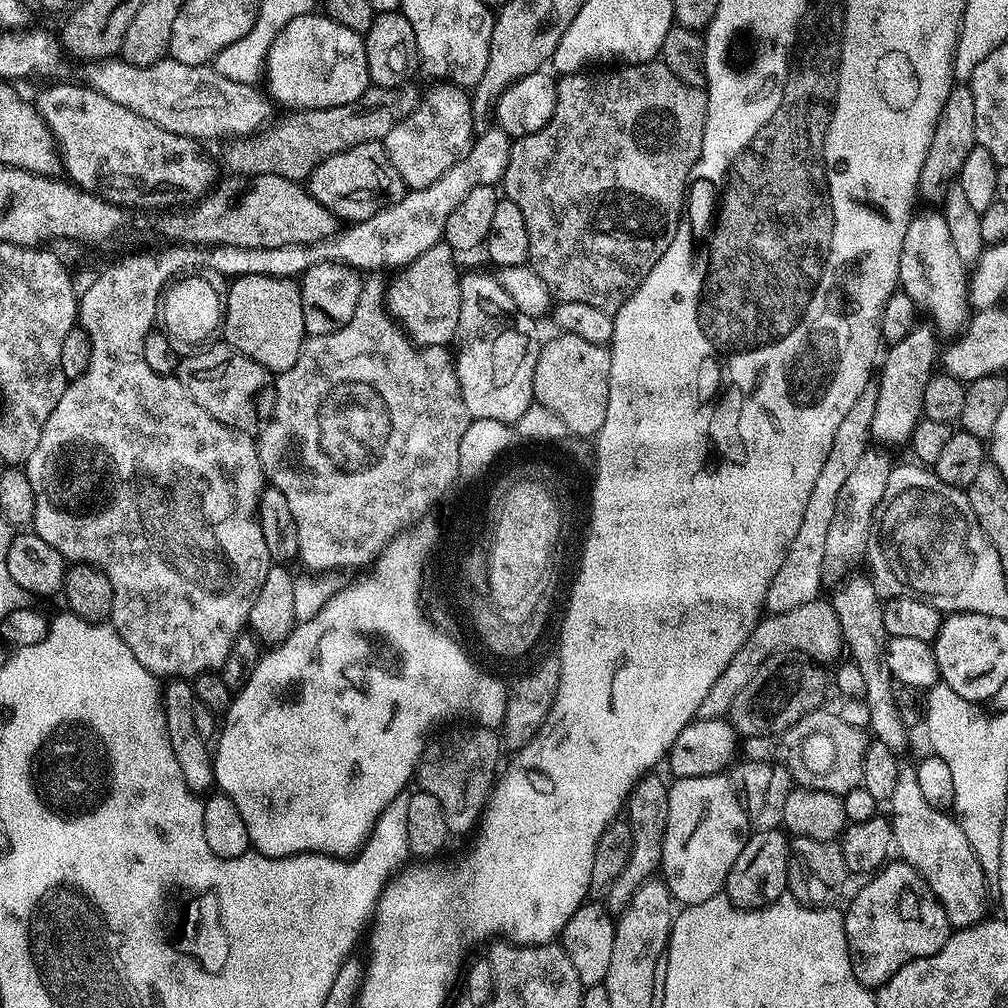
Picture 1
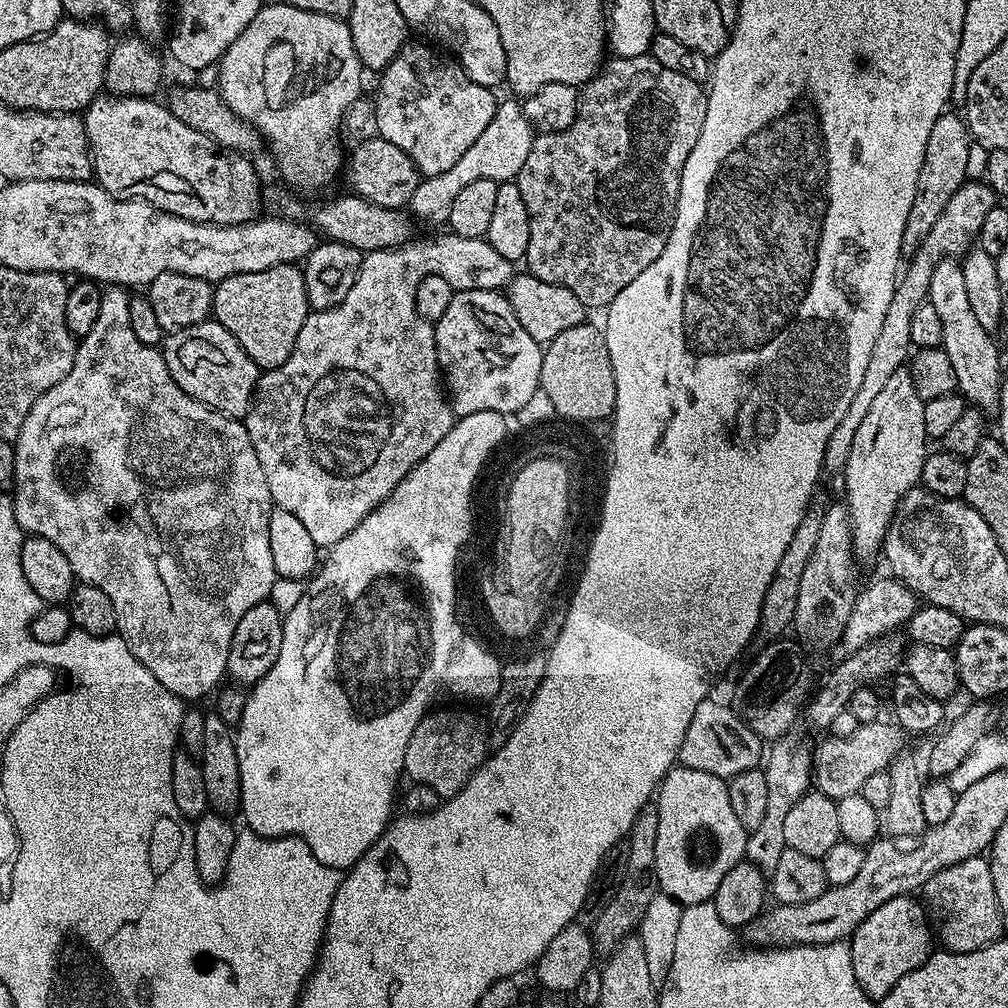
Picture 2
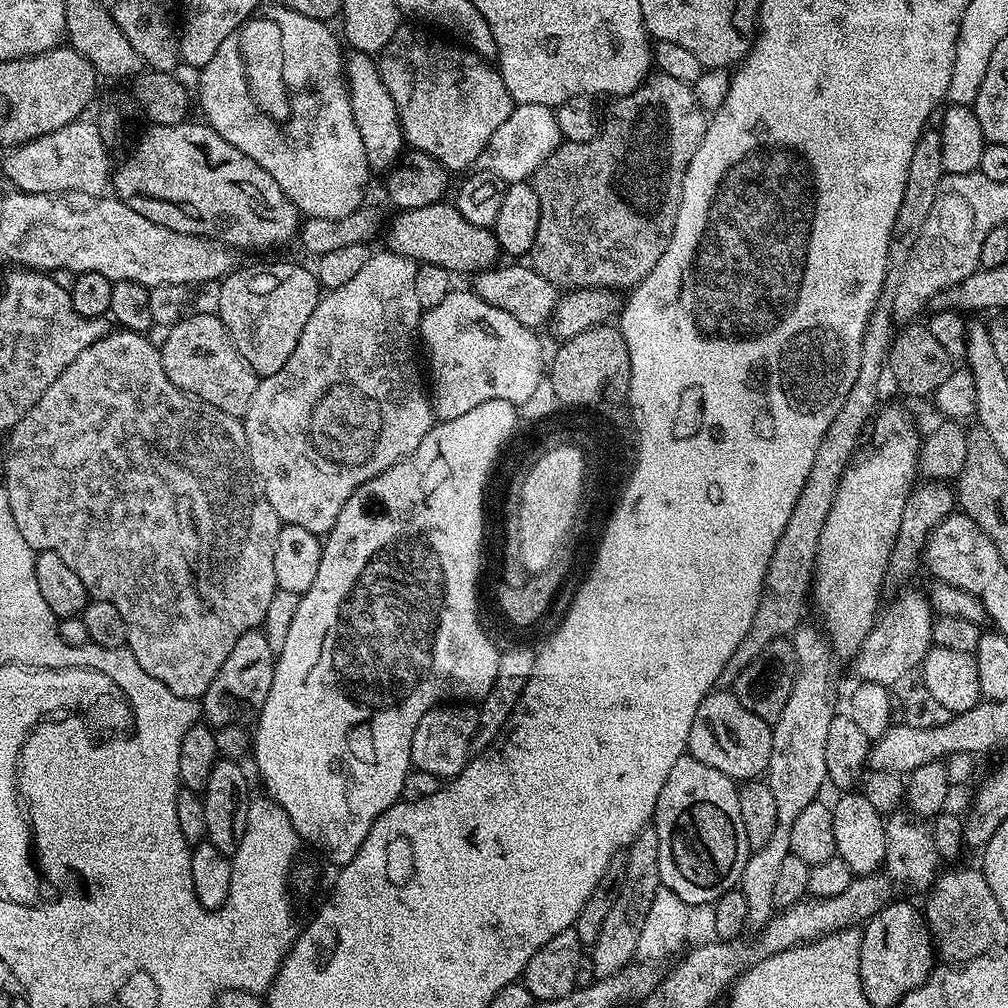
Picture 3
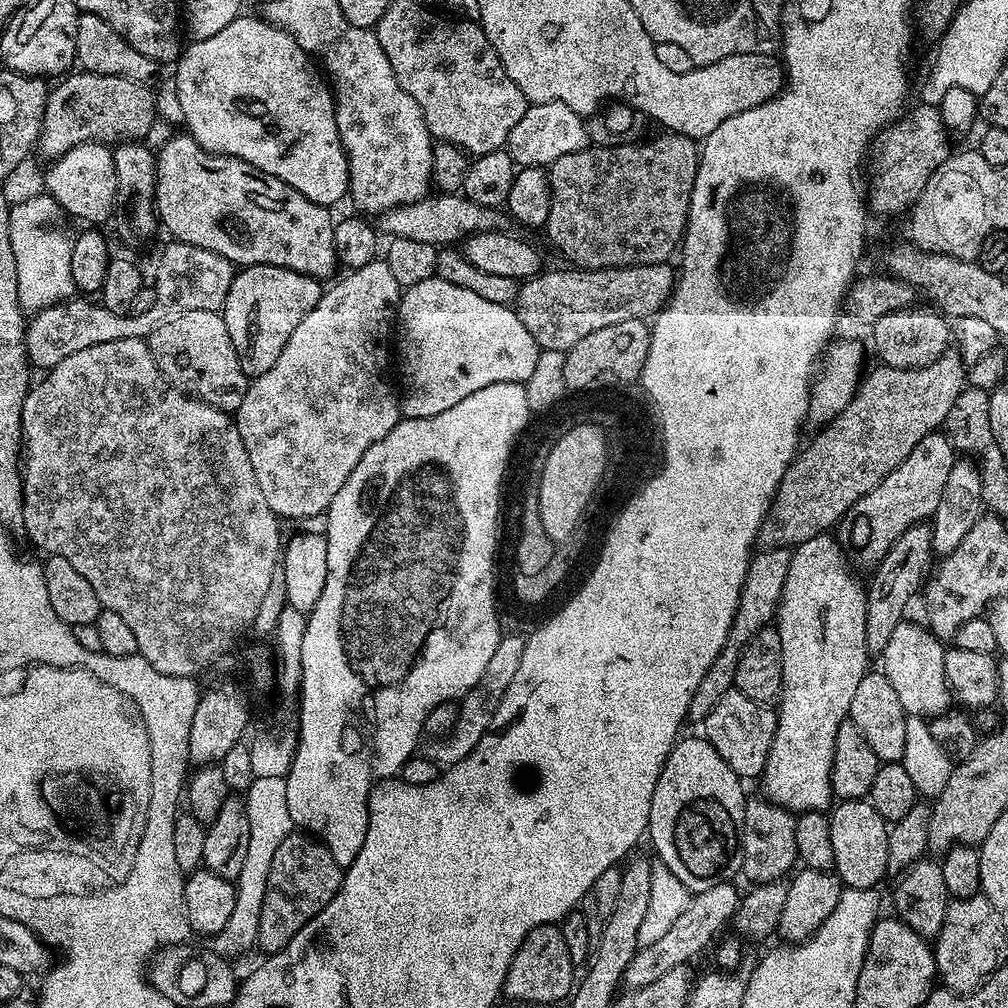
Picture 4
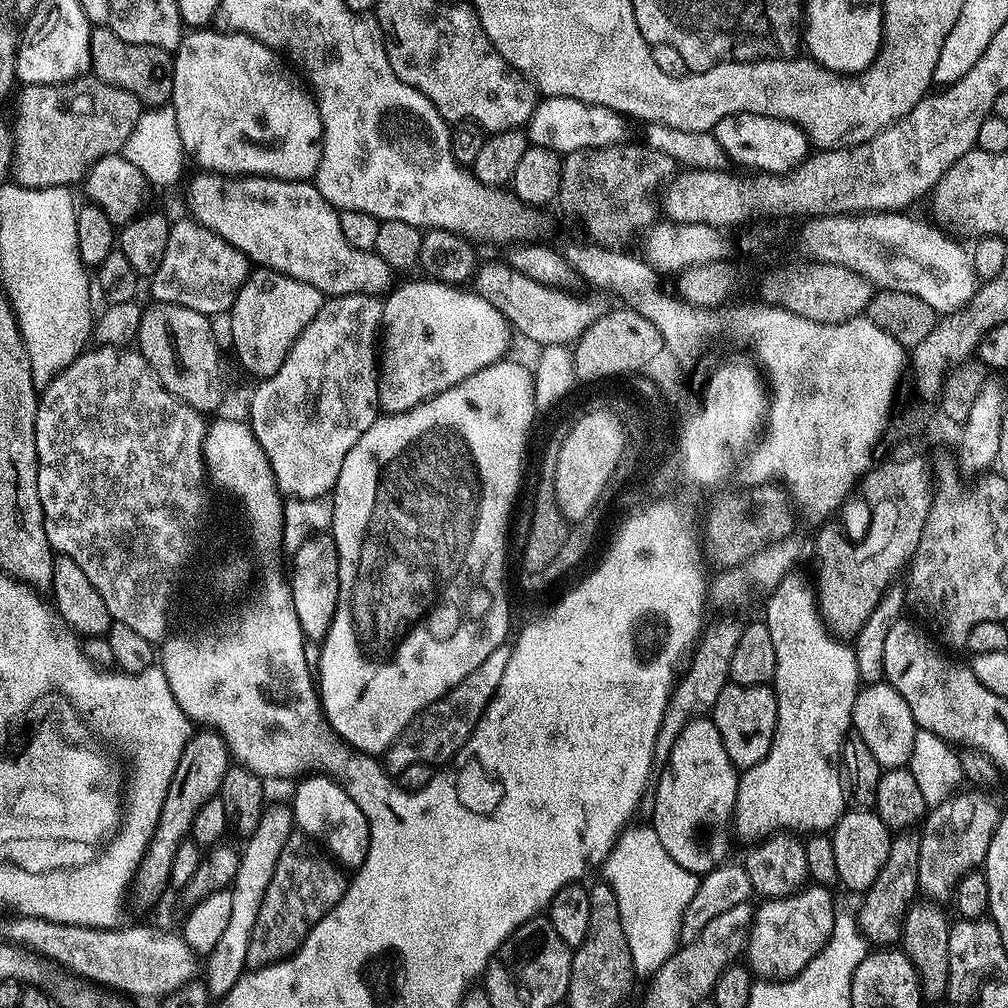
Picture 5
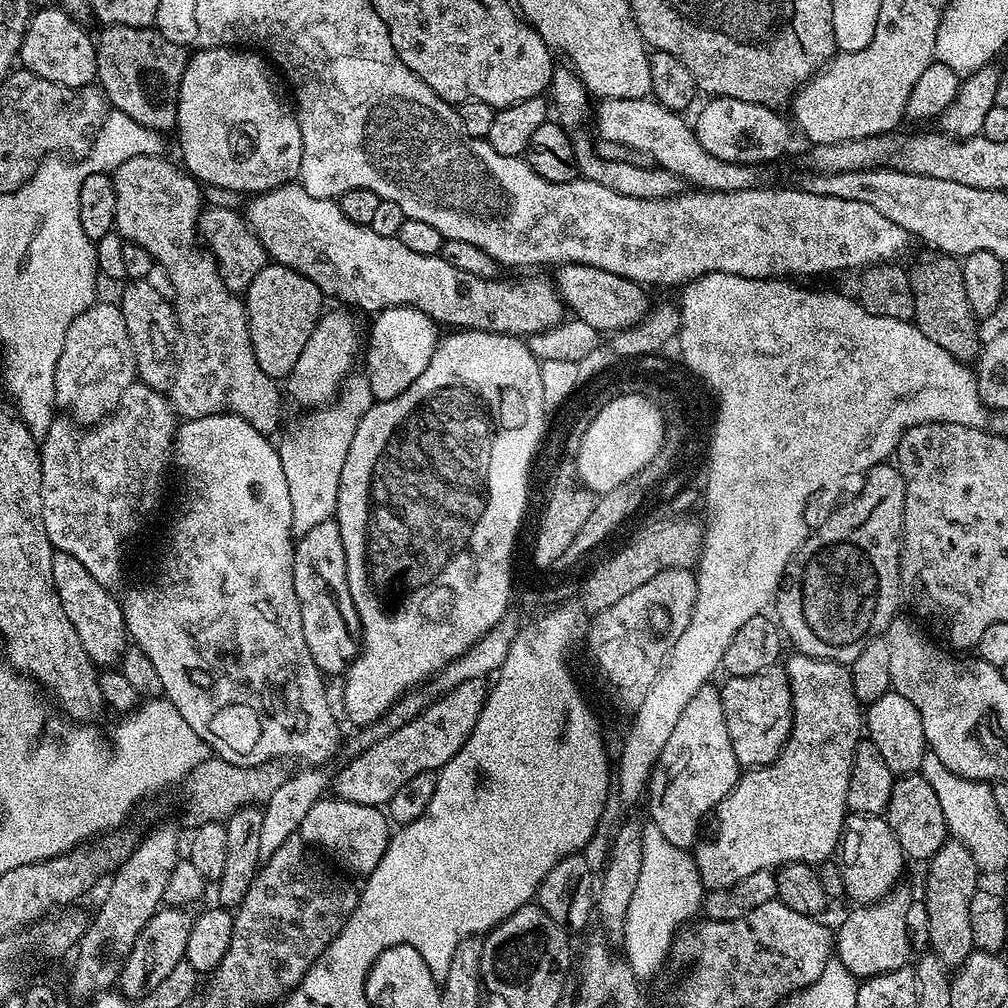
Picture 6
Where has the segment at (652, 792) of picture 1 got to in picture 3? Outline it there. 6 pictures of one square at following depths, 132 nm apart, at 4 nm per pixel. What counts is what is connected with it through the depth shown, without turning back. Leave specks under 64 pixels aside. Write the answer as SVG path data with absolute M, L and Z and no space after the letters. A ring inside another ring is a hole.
M649 826L641 830L630 842L624 857L624 881L615 889L610 914L602 922L602 930L591 941L590 955L594 962L594 974L613 976L618 970L637 959L638 938L642 935L642 926L646 923L646 914L654 906L654 894L662 887L658 874L658 830Z

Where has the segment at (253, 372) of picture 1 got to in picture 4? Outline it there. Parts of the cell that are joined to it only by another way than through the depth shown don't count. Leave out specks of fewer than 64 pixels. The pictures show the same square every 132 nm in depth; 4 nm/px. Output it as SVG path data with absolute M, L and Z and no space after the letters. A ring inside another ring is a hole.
M190 310L171 317L173 320L157 323L152 333L147 336L148 349L158 366L158 370L175 388L204 400L208 404L232 414L242 406L242 398L246 398L250 378L242 370L242 362L238 362L238 354L234 350L234 342L230 342L230 330L226 330L226 322L220 312L210 310Z

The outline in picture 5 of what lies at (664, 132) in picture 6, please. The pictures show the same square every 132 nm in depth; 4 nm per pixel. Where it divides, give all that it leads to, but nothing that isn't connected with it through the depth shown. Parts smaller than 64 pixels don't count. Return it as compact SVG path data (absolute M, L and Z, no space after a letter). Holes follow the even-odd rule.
M549 96L537 103L526 131L529 141L535 147L567 154L574 150L604 148L607 145L623 143L627 137L626 123L628 122L623 113L610 110L608 107L584 103L580 99L565 96Z

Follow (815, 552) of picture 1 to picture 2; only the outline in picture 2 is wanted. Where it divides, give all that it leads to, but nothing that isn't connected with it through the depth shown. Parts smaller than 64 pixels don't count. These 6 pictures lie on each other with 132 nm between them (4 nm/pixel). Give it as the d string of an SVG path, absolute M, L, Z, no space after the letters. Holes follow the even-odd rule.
M966 182L946 202L942 214L938 214L938 222L930 226L930 234L926 234L924 240L919 241L916 253L912 261L907 261L902 275L899 277L894 298L890 298L890 307L886 310L886 319L882 322L878 338L874 342L874 350L870 354L870 362L866 366L866 374L862 378L862 386L858 386L858 394L850 402L850 410L842 414L842 422L830 434L830 442L826 442L824 451L824 468L836 468L842 470L846 466L846 458L850 458L850 446L854 446L854 434L858 431L858 425L862 418L866 418L875 396L882 391L886 381L894 375L894 370L905 367L909 363L910 353L914 345L910 338L910 322L914 319L914 312L919 304L928 299L928 287L932 281L934 270L946 258L960 258L973 247L974 241L982 230L982 221L990 210L997 207L998 197L995 192L989 190L983 182Z

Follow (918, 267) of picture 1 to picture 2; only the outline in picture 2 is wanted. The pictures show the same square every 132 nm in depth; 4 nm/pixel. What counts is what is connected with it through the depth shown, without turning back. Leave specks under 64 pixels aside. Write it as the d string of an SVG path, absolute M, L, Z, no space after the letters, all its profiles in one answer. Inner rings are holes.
M946 258L934 270L928 287L927 303L938 310L942 318L942 345L944 352L954 365L954 378L959 395L981 413L995 413L1000 407L1000 352L996 349L993 333L982 328L977 316L970 308L969 296L963 281L963 270L955 259Z

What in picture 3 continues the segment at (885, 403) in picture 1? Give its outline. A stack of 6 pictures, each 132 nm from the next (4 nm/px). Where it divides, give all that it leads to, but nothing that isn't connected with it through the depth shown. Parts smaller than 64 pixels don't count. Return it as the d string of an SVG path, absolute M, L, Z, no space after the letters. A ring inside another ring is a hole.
M888 404L883 408L884 405L875 413L870 424L872 448L865 447L864 456L863 452L857 455L844 471L838 494L834 498L834 506L830 506L830 514L826 514L826 526L822 526L822 538L816 555L816 570L810 596L814 604L816 600L816 608L824 619L823 631L837 657L854 657L877 622L882 608L880 591L886 588L888 563L894 550L894 542L898 538L898 526L902 526L906 502L918 483L921 433L916 433L912 416L902 405Z

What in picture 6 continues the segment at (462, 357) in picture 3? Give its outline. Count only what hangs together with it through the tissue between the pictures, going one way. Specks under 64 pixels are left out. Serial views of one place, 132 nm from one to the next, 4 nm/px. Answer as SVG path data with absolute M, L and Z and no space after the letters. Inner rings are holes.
M384 308L375 313L372 324L372 333L368 336L368 353L364 356L363 375L367 376L370 382L370 390L377 401L393 400L398 394L402 394L422 374L430 362L438 343L438 325L435 320L428 317L425 312L417 308Z

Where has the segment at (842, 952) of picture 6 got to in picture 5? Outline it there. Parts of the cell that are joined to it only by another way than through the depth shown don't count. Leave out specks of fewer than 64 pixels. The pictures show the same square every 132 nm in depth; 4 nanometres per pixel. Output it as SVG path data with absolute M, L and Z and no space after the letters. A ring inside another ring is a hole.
M900 830L893 835L890 842L890 854L886 862L882 862L882 870L878 870L878 878L874 878L867 892L863 893L858 913L860 933L869 945L892 946L899 941L906 914L920 892L918 854L921 851L919 831Z

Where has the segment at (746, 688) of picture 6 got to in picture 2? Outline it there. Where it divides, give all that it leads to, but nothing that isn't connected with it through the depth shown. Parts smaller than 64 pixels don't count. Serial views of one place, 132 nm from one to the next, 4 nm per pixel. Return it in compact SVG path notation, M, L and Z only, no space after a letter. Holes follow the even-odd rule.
M709 698L702 701L698 706L698 710L694 710L694 718L690 718L690 726L686 730L686 738L682 738L682 746L678 757L679 763L686 768L694 770L702 770L706 774L714 774L731 778L742 774L742 770L750 770L757 767L762 760L762 741L758 734L754 734L754 730L750 730L747 722L740 717L740 713L735 707L719 704L715 698Z

